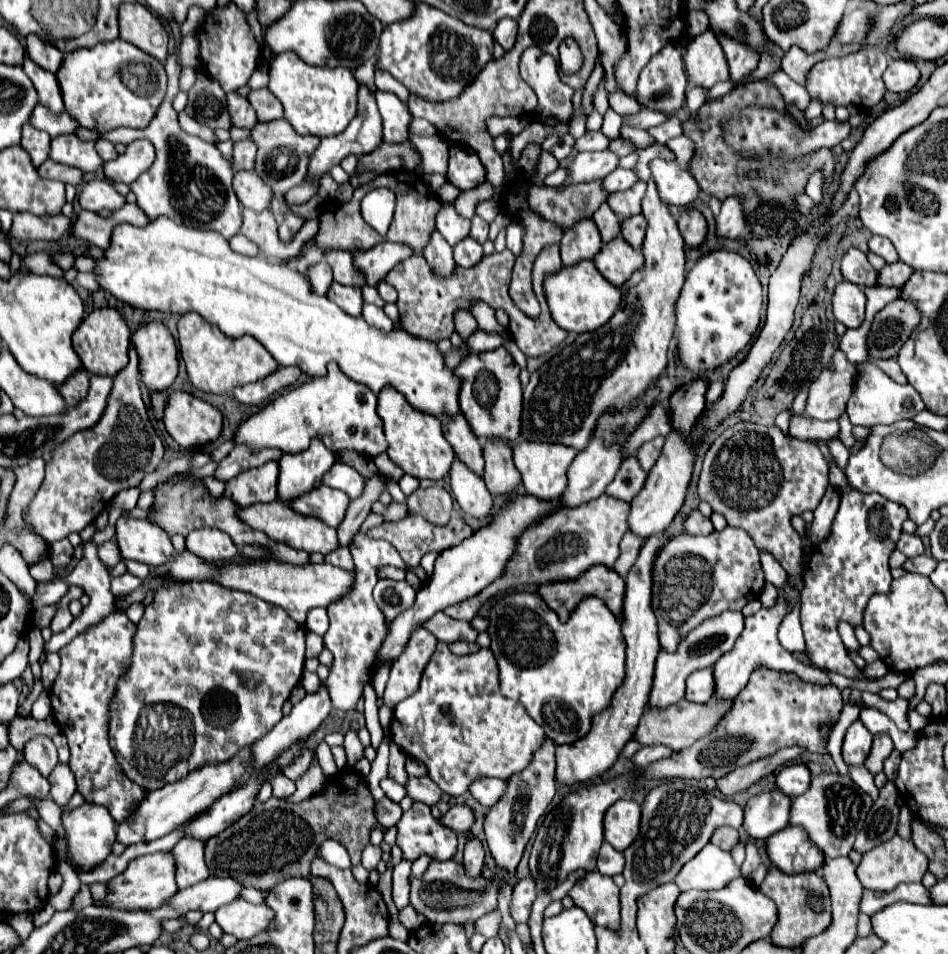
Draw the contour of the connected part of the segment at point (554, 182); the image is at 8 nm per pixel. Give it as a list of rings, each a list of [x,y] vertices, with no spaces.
[[[560,167],[545,178],[544,184],[550,187],[558,187],[566,180],[567,177],[568,172],[566,172],[566,169]]]

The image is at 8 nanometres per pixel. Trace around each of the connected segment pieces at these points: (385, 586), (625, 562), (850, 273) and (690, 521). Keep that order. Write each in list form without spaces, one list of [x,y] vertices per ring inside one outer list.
[[[378,580],[374,588],[374,600],[384,616],[388,620],[394,620],[400,612],[412,608],[416,600],[416,590],[406,580]]]
[[[628,530],[628,532],[624,534],[624,538],[622,538],[622,542],[620,542],[620,556],[618,556],[616,566],[614,566],[616,572],[618,572],[622,578],[624,578],[624,576],[630,572],[630,568],[634,566],[642,544],[644,544],[644,538],[636,536],[634,532]]]
[[[850,248],[844,252],[842,262],[840,262],[840,270],[842,270],[844,280],[848,280],[860,288],[876,284],[876,270],[866,260],[866,254],[858,248]]]
[[[692,510],[690,516],[684,520],[684,526],[688,534],[710,534],[714,530],[710,518],[704,518],[700,510]]]

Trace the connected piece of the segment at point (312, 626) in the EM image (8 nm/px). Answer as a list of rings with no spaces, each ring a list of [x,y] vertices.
[[[312,608],[308,612],[308,618],[306,618],[306,628],[310,632],[314,632],[314,634],[324,636],[324,632],[329,628],[327,610],[324,608]]]

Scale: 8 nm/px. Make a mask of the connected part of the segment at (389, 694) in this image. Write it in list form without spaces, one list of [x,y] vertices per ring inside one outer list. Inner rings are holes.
[[[416,628],[416,632],[412,632],[412,640],[408,640],[408,646],[404,646],[404,652],[390,668],[390,680],[383,696],[384,705],[395,707],[418,690],[422,670],[428,664],[436,642],[438,640],[424,628]]]

